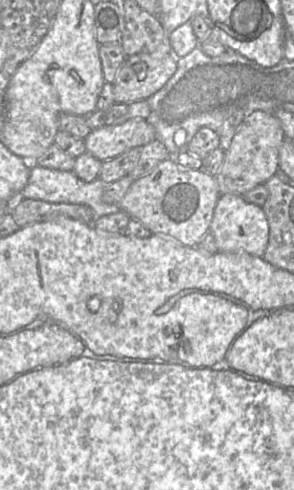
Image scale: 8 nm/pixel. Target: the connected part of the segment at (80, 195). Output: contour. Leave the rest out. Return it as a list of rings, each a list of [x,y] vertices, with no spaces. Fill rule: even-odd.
[[[31,164],[26,186],[19,192],[16,199],[35,199],[48,203],[82,204],[88,206],[95,217],[120,211],[119,206],[111,205],[103,199],[104,183],[100,179],[83,182],[73,171],[60,171]]]

